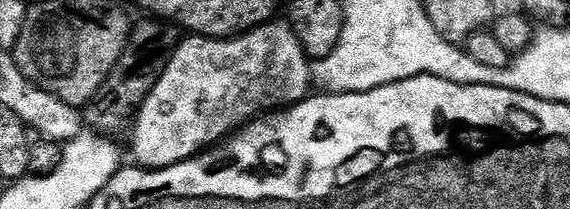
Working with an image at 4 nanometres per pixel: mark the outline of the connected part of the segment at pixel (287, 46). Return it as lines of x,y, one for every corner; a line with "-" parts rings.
272,20
265,22
261,26
254,27
244,34
233,38
204,38
198,36
186,37
186,42
181,42
177,46
177,51
169,58
169,63
158,73
154,83
153,90
146,96
145,102
135,115
135,121
132,123
133,130
133,158
136,165
147,170
162,170
171,164
185,162
200,154
203,150
208,150
210,146
217,145
218,142
229,137
230,134
241,129
246,122
252,122
254,118
266,113
276,111
278,108
288,108
296,103
305,101
310,97
311,77
310,77
310,59
305,57
305,50
299,44
299,40
293,35
293,29
284,21

